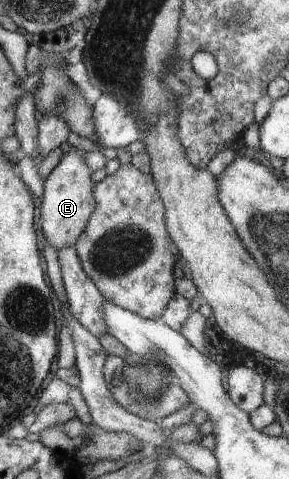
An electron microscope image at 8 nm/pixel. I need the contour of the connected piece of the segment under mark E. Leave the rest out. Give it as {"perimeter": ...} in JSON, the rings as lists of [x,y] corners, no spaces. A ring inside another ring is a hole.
{"perimeter":[[[72,146],[70,151],[62,154],[62,159],[44,181],[43,200],[39,201],[42,229],[46,243],[58,252],[76,245],[95,208],[96,200],[92,191],[95,184],[92,183],[93,170],[86,164],[86,154]]]}

